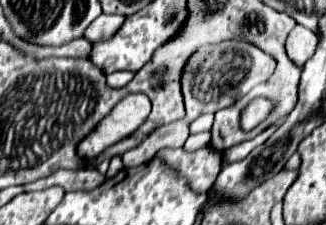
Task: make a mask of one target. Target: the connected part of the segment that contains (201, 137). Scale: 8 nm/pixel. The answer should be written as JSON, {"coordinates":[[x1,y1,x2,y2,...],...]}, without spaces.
{"coordinates":[[205,131,205,133,197,133,197,135,191,135,185,143,185,151,197,151,197,149,203,149,207,147,211,141,211,133]]}

